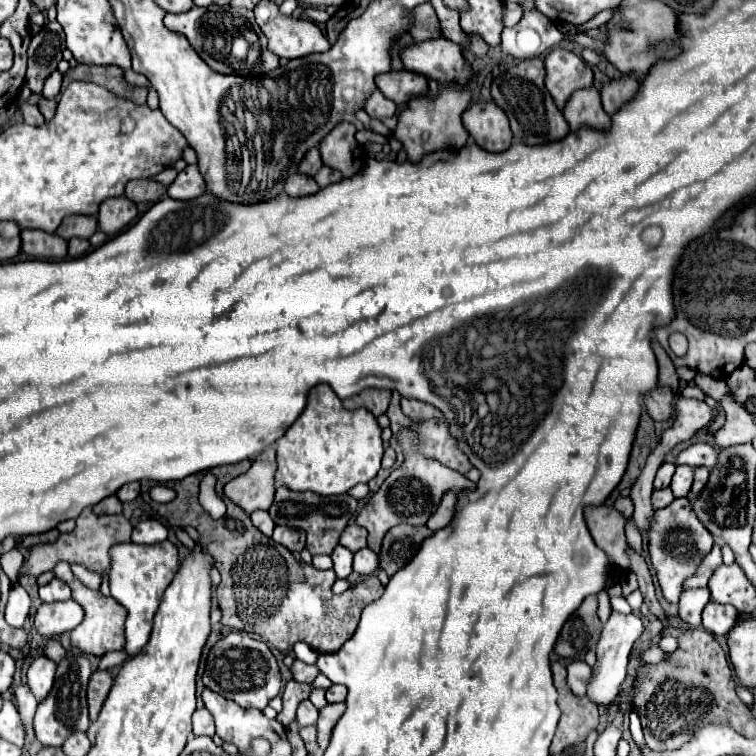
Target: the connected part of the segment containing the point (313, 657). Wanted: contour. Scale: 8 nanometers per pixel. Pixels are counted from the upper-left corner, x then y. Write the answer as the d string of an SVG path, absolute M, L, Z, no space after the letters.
M299 641L299 643L295 643L295 647L293 647L293 653L295 653L295 657L299 659L299 661L303 661L303 663L309 663L309 665L313 665L315 661L317 661L317 651L313 651L307 643L303 643L303 641Z

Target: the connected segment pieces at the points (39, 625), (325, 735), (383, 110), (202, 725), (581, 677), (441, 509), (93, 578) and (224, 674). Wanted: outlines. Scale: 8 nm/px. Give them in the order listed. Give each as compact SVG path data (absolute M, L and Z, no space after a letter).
M69 599L57 603L43 603L35 613L35 629L45 637L55 637L73 631L83 621L83 607Z
M333 703L333 705L325 705L323 709L319 709L317 741L319 741L319 751L321 753L327 749L331 733L333 733L333 727L341 719L343 713L345 713L345 703Z
M375 91L367 101L365 101L365 111L369 117L381 119L381 117L391 117L397 111L397 105L389 101L381 91Z
M201 707L193 713L193 735L199 737L199 735L205 735L205 737L213 737L215 735L215 725L213 725L213 717L211 713Z
M573 661L567 665L567 683L575 695L585 695L589 679L593 677L593 669L585 661Z
M447 491L447 493L443 495L443 499L441 499L441 503L439 503L439 507L437 507L437 511L429 517L427 527L429 527L431 531L437 531L437 529L443 529L445 525L449 525L451 517L453 517L455 501L457 501L457 493Z
M71 565L71 571L73 571L73 575L85 585L85 587L89 587L89 589L99 589L99 585L101 585L101 575L99 573L91 573L87 567L83 567L83 565Z
M239 631L229 633L211 647L205 663L205 673L201 679L205 687L223 695L225 699L231 699L241 707L255 707L261 711L281 689L281 675L271 649L263 641L257 641Z

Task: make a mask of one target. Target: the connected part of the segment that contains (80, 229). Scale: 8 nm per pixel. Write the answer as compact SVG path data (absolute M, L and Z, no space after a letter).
M69 215L63 219L61 227L55 231L59 237L69 241L71 237L89 239L97 231L97 217L95 215Z

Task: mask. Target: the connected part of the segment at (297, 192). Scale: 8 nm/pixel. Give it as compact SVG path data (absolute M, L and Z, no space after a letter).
M295 173L295 175L291 175L291 177L285 181L285 193L291 195L291 197L313 195L313 193L317 193L317 191L319 191L319 187L317 187L315 179L309 177L309 175Z

